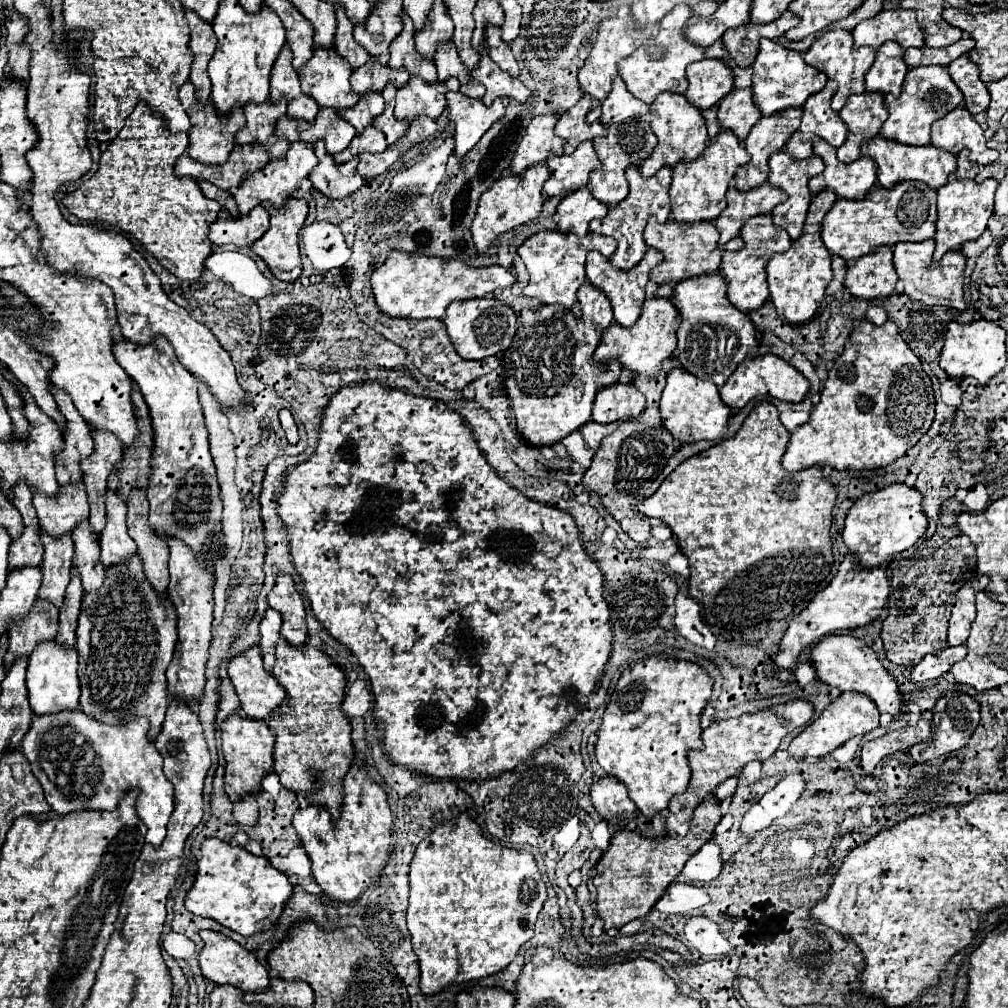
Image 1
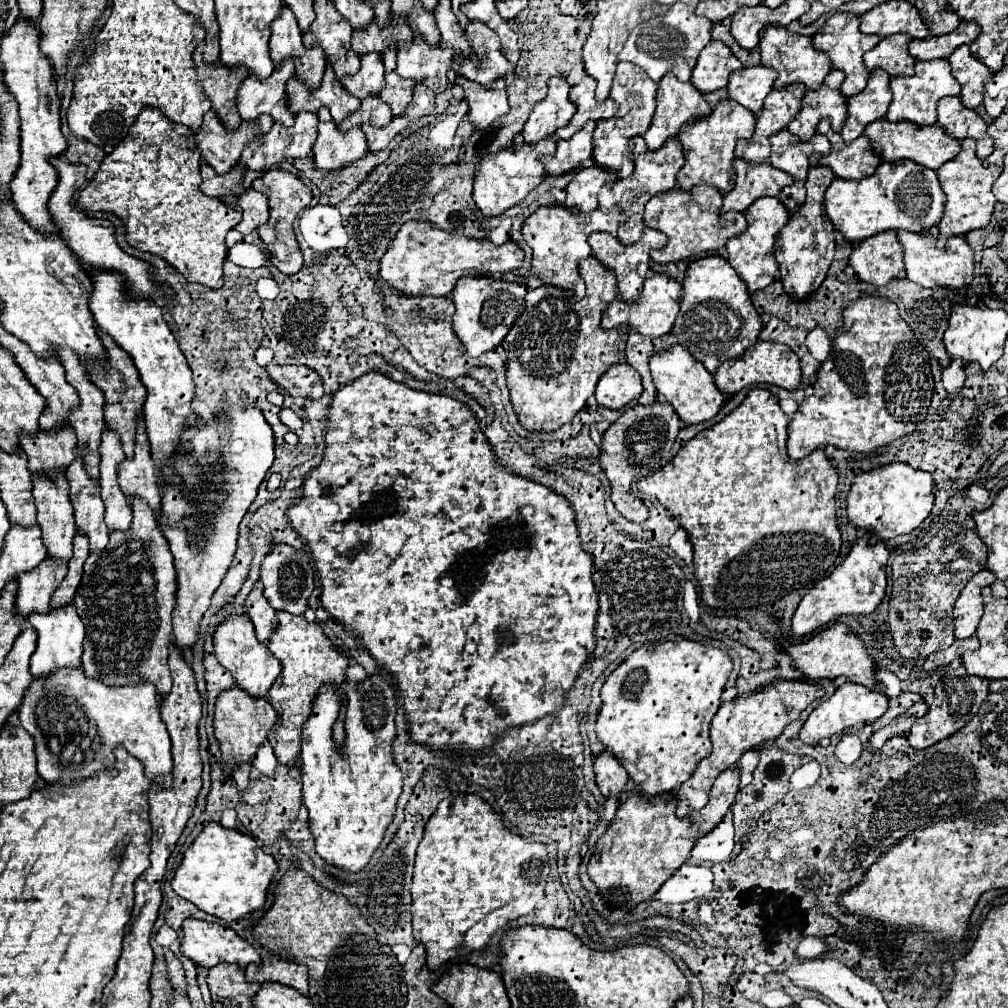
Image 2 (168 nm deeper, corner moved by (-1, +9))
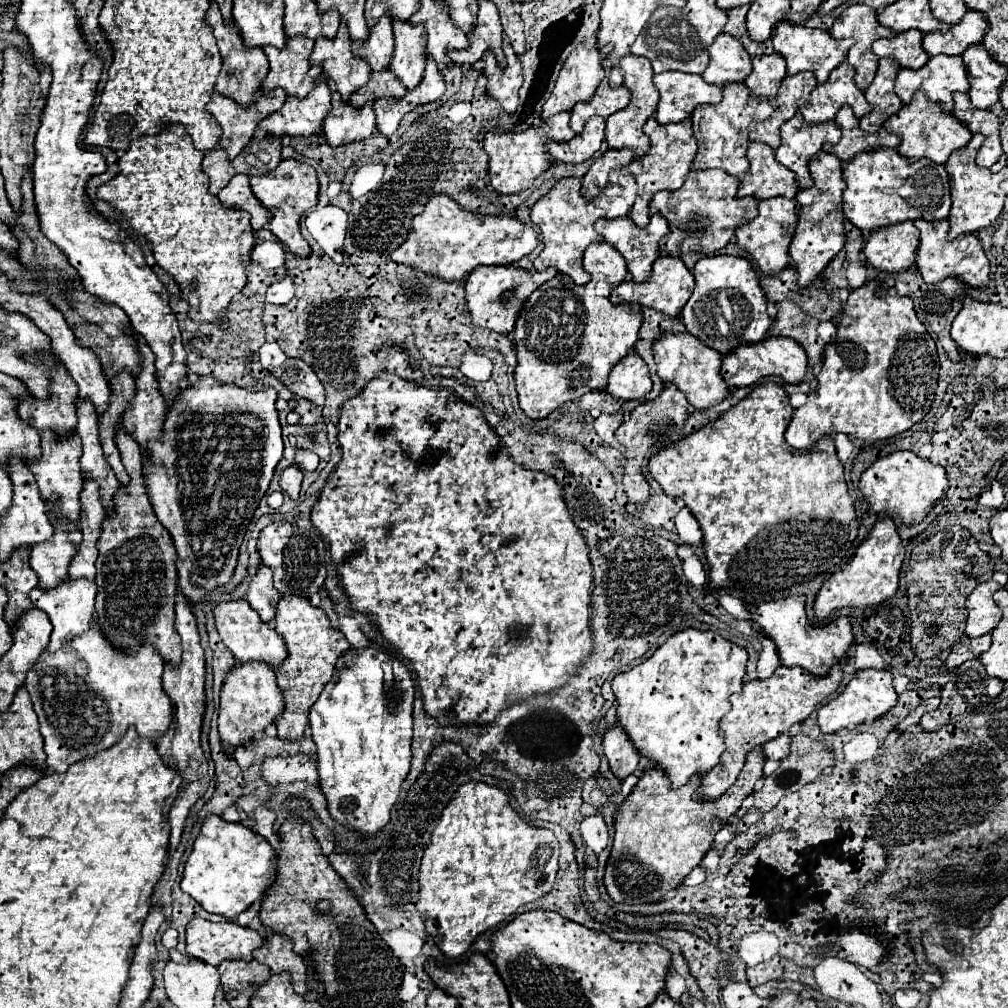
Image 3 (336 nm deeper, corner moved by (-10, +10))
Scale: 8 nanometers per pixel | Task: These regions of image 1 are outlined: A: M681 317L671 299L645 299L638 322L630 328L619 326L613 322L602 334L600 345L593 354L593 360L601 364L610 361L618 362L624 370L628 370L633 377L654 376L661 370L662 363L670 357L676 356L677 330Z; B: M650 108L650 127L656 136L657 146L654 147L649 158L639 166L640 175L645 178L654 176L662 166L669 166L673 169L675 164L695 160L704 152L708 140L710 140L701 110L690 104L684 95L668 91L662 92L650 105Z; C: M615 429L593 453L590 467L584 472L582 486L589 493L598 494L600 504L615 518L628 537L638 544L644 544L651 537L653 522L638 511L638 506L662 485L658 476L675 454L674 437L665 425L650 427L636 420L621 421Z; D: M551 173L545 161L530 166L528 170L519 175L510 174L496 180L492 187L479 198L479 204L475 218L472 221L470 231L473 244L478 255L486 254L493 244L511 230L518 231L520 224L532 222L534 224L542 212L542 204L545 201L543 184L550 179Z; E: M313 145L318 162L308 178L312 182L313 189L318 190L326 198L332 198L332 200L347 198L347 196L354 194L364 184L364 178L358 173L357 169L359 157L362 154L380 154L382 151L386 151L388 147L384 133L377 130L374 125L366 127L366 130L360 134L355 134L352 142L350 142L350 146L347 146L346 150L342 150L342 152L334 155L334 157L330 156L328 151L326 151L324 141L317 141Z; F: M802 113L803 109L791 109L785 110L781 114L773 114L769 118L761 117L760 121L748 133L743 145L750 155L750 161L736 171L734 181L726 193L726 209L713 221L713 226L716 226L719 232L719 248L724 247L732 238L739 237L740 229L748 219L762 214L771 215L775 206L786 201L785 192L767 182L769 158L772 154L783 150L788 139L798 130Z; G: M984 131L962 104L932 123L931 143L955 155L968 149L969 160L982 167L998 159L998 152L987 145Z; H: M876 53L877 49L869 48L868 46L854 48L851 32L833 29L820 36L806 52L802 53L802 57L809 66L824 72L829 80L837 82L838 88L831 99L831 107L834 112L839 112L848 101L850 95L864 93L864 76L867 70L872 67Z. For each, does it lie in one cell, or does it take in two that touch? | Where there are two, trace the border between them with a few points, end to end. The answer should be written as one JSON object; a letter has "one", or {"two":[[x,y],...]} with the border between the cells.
{"A":"one","B":"one","C":"one","D":"one","E":{"two":[[333,157],[338,164],[342,164],[353,157],[358,157]]},"F":{"two":[[766,182],[764,181],[748,191],[740,191],[732,183]]},"G":"one","H":"one"}

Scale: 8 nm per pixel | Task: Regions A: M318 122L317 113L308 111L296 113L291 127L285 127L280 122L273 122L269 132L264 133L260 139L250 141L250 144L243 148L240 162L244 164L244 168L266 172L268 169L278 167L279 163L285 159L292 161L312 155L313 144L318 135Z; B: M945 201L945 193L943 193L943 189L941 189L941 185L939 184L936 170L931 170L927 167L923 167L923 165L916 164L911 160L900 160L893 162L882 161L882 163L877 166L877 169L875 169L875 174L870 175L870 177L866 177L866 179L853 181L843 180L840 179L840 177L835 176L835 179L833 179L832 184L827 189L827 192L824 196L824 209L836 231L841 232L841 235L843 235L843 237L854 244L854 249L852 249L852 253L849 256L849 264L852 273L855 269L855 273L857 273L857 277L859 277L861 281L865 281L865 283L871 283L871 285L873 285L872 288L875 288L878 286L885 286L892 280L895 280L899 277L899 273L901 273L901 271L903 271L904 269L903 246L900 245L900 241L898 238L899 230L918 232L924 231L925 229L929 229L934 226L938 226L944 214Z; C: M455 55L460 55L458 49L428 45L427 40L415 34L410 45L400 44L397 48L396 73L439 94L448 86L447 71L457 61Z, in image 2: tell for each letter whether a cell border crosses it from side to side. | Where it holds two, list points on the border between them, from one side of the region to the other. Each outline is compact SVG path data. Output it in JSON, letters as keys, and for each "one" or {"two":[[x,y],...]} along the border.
{"A":"one","B":{"two":[[898,231],[891,229],[883,230],[877,234],[867,236],[854,244]]},"C":"one"}

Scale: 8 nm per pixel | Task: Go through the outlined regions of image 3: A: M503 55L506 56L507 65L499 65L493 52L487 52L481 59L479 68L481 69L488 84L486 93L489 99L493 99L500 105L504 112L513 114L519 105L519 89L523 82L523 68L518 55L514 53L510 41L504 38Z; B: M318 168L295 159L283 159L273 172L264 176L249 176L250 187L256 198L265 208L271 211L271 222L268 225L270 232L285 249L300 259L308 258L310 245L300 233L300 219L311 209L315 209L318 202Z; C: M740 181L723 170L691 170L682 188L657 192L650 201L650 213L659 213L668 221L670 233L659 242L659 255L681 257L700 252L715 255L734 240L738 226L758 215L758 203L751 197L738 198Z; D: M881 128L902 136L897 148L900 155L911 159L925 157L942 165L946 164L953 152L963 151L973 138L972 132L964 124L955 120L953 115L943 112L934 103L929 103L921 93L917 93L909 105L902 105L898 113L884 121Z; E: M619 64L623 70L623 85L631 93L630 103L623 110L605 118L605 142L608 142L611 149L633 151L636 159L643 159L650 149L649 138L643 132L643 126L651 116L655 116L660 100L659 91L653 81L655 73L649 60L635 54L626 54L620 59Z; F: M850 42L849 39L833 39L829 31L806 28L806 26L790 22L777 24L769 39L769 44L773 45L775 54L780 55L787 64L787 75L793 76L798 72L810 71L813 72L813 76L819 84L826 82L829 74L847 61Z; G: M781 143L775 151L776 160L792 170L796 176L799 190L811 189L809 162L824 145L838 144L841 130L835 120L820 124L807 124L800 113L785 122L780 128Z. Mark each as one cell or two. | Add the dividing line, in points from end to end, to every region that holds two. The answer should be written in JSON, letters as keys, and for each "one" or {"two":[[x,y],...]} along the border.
{"A":"one","B":"one","C":"one","D":"one","E":"one","F":"one","G":"one"}

